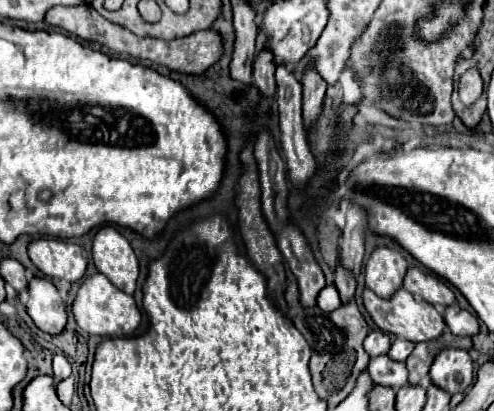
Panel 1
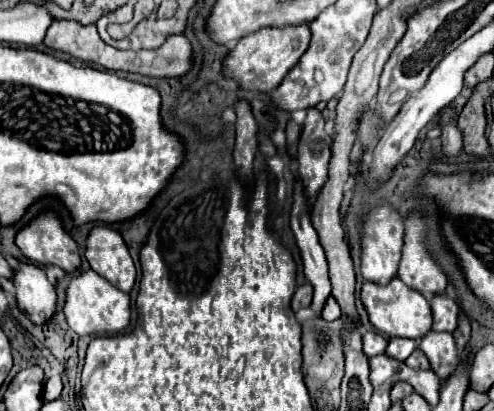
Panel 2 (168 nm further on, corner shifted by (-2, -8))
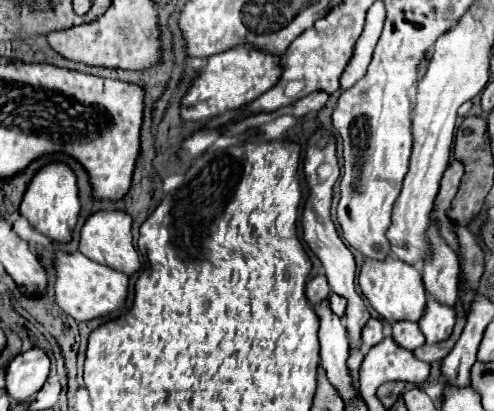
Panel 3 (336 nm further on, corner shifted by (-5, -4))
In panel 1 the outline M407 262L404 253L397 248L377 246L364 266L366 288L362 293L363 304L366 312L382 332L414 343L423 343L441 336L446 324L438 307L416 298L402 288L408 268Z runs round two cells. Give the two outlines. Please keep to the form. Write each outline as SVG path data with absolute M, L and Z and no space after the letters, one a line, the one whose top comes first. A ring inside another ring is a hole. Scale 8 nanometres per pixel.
M377 246L364 266L366 288L373 290L380 298L391 297L402 288L408 268L403 252L389 246Z
M365 288L362 296L366 312L371 316L376 326L382 332L393 337L404 338L404 340L410 340L414 343L423 343L441 336L446 329L441 310L432 306L432 304L428 304L425 300L416 298L405 288L399 288L391 297L387 298L380 298L373 290Z

